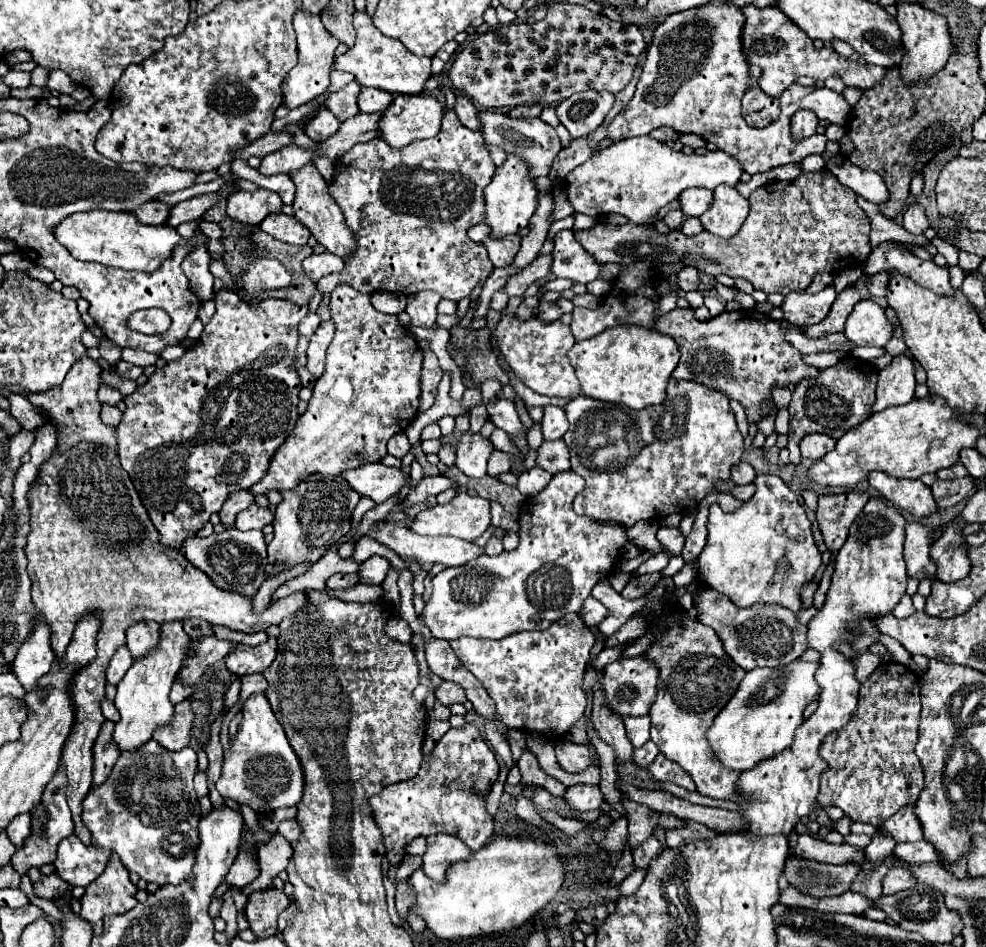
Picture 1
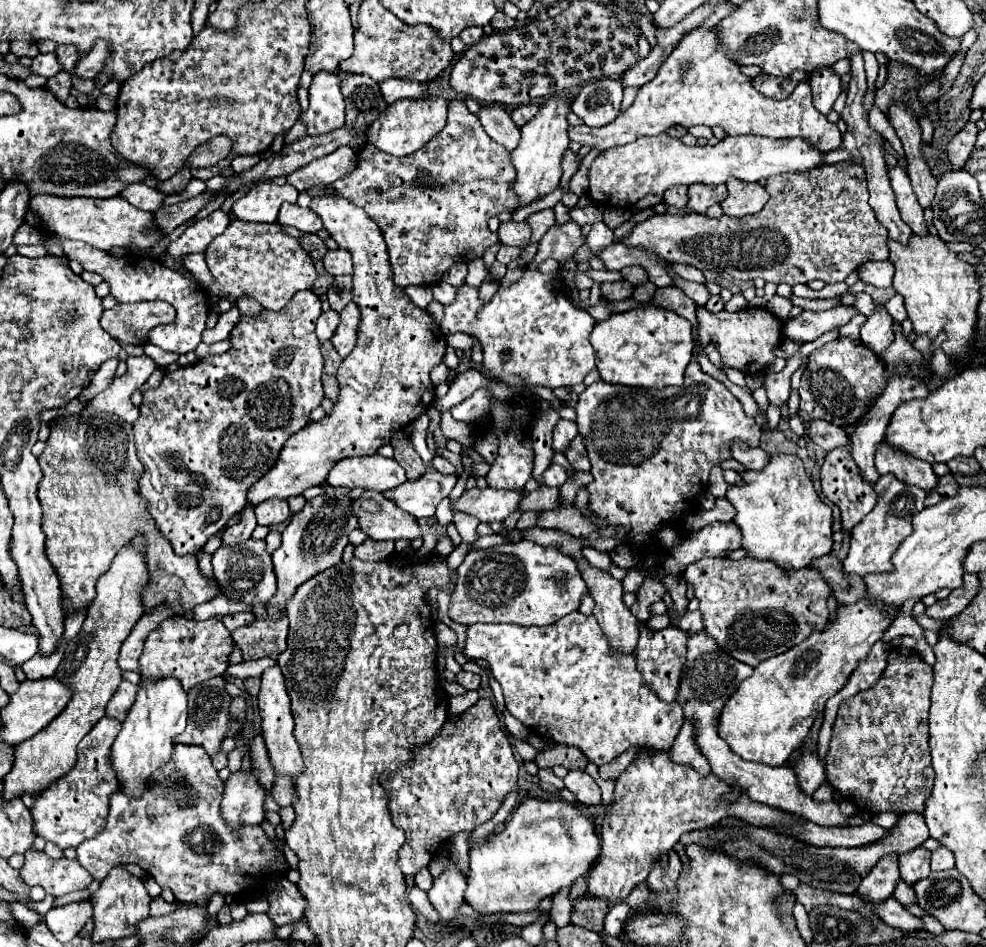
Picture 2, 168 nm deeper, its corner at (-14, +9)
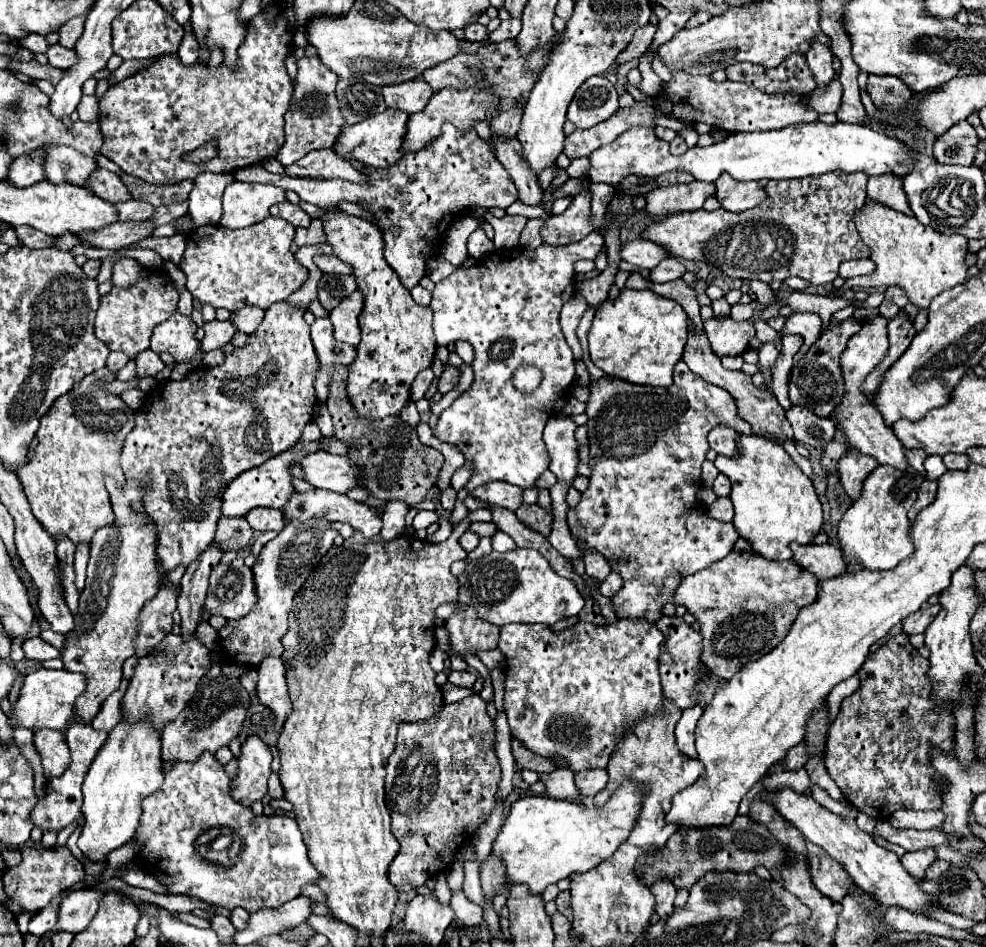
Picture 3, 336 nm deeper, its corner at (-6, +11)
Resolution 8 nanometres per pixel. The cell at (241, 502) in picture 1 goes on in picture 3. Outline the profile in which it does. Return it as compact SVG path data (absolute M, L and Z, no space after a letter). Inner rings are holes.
M210 545L198 561L188 565L182 581L180 581L180 597L178 597L178 611L182 617L182 637L192 637L198 623L200 611L204 607L206 589L208 589L208 575L218 565L222 551L216 545Z

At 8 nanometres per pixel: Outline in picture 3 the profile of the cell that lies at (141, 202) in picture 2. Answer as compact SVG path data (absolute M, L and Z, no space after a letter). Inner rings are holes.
M96 169L84 187L108 203L120 203L132 199L120 177L116 177L116 173L106 169Z

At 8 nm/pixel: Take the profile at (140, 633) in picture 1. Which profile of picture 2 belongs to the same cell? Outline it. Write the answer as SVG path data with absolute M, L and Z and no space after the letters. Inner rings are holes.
M174 615L164 619L146 639L144 653L140 657L140 675L146 679L160 677L176 677L182 681L184 689L218 677L228 669L228 657L234 651L234 641L230 631L218 619L186 619L182 615Z

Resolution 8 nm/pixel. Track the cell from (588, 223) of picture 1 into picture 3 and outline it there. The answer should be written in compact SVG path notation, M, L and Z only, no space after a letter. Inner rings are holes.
M590 233L582 241L568 245L548 245L542 243L536 249L504 249L482 257L474 267L456 269L450 277L436 283L432 291L432 311L434 311L434 335L438 345L448 345L458 339L468 341L474 347L476 359L472 363L474 381L454 403L442 411L438 425L432 429L434 435L450 445L456 445L466 461L472 461L474 473L464 485L468 493L478 485L488 481L506 481L518 487L532 487L538 475L548 469L548 451L542 441L542 431L550 415L554 413L554 403L568 391L574 381L574 355L568 347L560 329L560 309L574 295L574 263L580 259L596 259L604 239L598 233ZM520 363L534 365L542 371L542 383L532 393L522 393L512 385L512 373Z

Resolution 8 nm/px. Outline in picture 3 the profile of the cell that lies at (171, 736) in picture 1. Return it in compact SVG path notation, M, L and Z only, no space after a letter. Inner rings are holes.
M212 661L208 673L200 679L200 683L196 687L196 693L192 695L192 699L188 701L184 711L178 715L176 721L172 721L164 727L164 731L162 731L162 759L164 761L174 761L174 759L178 759L178 761L196 761L206 751L216 753L220 747L228 747L230 741L240 735L248 707L250 707L250 693L240 685L238 677L224 675L220 663Z

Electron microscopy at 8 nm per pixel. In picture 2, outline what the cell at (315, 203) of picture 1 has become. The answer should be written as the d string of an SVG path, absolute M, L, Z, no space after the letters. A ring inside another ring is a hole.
M324 193L318 197L312 197L310 209L320 215L324 221L324 229L330 233L330 237L338 243L338 247L348 249L354 259L354 273L352 273L352 301L360 309L360 325L358 325L358 341L352 353L342 359L342 365L338 369L338 399L334 403L334 409L330 415L322 417L320 421L308 423L304 431L292 435L288 443L280 451L280 459L276 461L276 467L268 471L260 481L256 481L248 489L248 503L258 505L270 497L288 499L290 495L302 495L308 487L322 485L328 477L328 471L346 457L356 455L374 455L382 445L388 445L394 431L400 431L408 427L412 421L416 421L422 413L428 411L428 407L434 401L434 385L430 381L430 371L442 361L446 347L444 347L444 335L438 327L438 323L424 311L418 309L404 293L402 289L392 281L392 271L388 263L386 243L382 239L382 233L378 231L378 225L360 209L354 207L348 199L336 195L336 193Z

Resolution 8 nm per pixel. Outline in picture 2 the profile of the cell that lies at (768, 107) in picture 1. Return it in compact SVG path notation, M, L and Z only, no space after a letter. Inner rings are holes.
M794 71L792 77L788 79L780 79L780 77L772 77L772 75L758 75L756 79L752 79L754 89L760 91L762 95L770 97L770 99L788 99L788 95L792 95L794 87L798 83L802 83L808 75L802 71Z

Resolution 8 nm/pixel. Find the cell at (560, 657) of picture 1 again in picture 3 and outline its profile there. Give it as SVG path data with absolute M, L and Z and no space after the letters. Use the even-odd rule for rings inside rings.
M620 619L612 625L576 623L560 633L538 623L504 625L498 649L506 655L504 711L508 715L512 737L544 759L564 757L574 773L606 769L620 735L644 717L644 713L654 715L662 707L658 671L662 641L664 635L660 635L656 623L650 623L648 619Z

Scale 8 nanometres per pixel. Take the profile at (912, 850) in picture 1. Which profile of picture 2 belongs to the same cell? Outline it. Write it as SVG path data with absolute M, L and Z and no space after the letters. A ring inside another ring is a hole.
M940 845L938 849L932 851L932 871L944 871L944 869L952 869L952 867L954 867L952 851L948 851L944 845Z

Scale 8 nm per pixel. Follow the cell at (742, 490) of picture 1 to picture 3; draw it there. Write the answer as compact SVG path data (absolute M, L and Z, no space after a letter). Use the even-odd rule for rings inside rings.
M718 475L716 477L716 481L714 481L714 487L712 487L714 491L716 491L716 495L718 497L728 497L730 495L730 481L728 481L728 477L726 475Z

